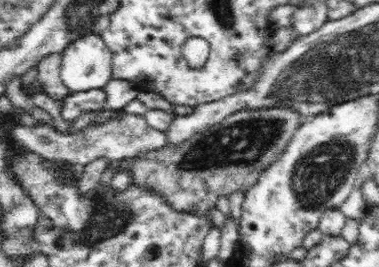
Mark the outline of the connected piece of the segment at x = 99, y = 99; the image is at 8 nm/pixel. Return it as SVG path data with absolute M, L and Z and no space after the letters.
M102 89L90 91L70 91L64 99L60 99L59 113L66 121L72 122L82 111L102 111L106 101L106 92Z

